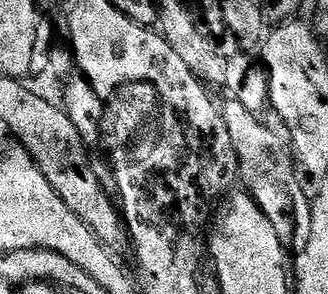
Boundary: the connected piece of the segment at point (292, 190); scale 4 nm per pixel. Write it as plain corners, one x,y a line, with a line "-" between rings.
230,101
222,109
222,124
231,137
232,148
236,152
238,175
244,189
253,197
260,209
267,216
275,234
279,237
281,247
287,252
300,252
311,242
312,203
302,190
297,166
291,151
280,133
273,132
263,124
261,118
241,103

